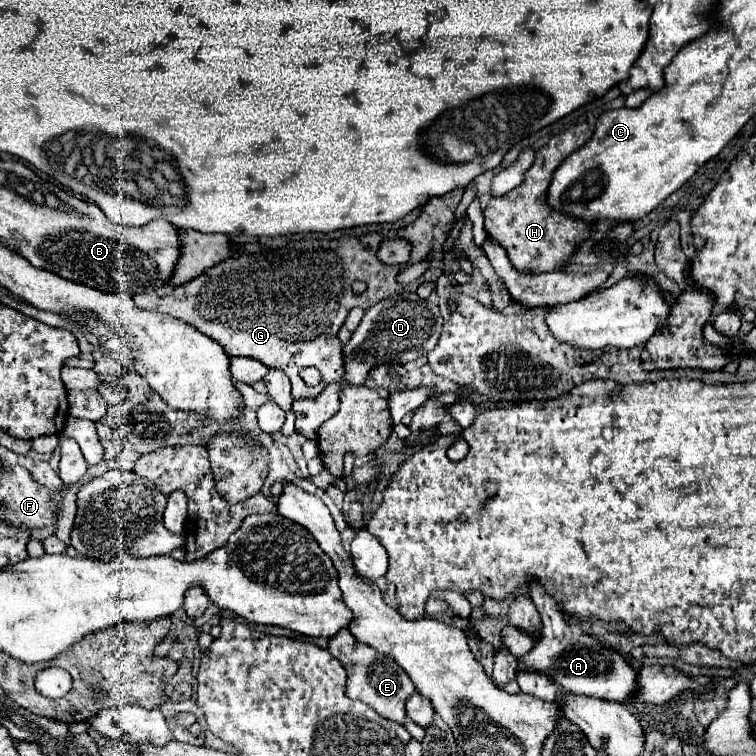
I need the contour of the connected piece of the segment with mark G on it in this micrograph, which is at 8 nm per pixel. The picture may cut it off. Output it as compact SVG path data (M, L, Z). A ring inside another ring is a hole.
M454 189L444 197L430 199L422 215L398 231L398 237L414 247L408 265L426 257L430 259L426 273L408 285L396 281L396 275L404 269L402 265L384 265L378 261L376 251L382 241L376 241L376 233L340 239L292 237L282 247L258 255L234 255L164 297L154 291L134 295L134 303L140 309L186 321L222 345L230 357L252 357L268 369L284 371L292 381L294 399L316 399L328 383L342 383L342 343L336 333L352 307L368 309L390 295L414 291L422 281L436 281L442 275L442 245L452 229L454 211L462 193L462 189ZM354 281L366 283L362 295L352 293ZM306 367L316 367L322 373L320 385L308 387L300 379L298 373Z

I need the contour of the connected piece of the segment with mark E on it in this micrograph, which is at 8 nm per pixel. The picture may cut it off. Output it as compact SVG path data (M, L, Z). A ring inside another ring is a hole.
M344 629L338 631L330 641L328 641L328 651L342 663L342 667L346 667L346 697L350 699L358 699L366 705L370 705L378 715L396 721L396 723L404 723L406 719L406 699L410 695L414 695L414 685L410 683L410 677L406 675L406 671L402 671L402 667L398 667L398 663L394 663L394 659L390 659L390 655L382 655L378 651L374 651L374 647L360 643L358 639L354 639L354 635Z

